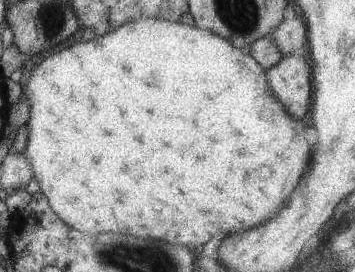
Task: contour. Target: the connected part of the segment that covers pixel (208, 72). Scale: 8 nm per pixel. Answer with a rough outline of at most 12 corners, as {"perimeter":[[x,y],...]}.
{"perimeter":[[149,17],[56,51],[23,155],[65,225],[197,251],[311,147],[247,50]]}

